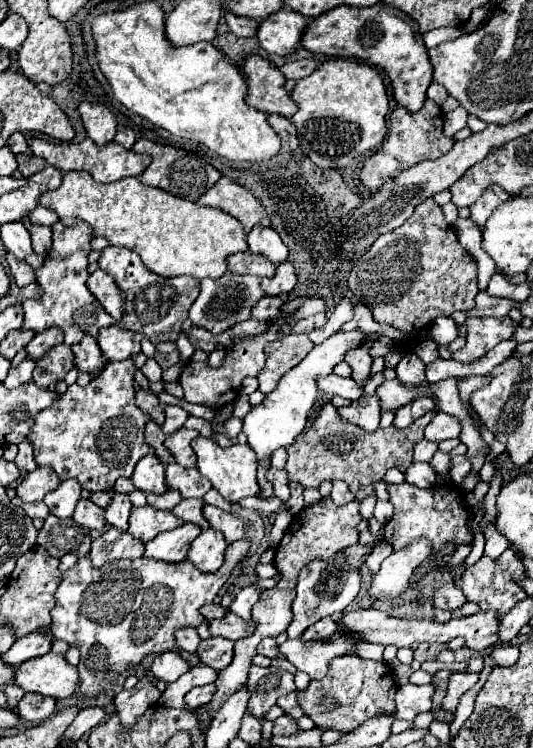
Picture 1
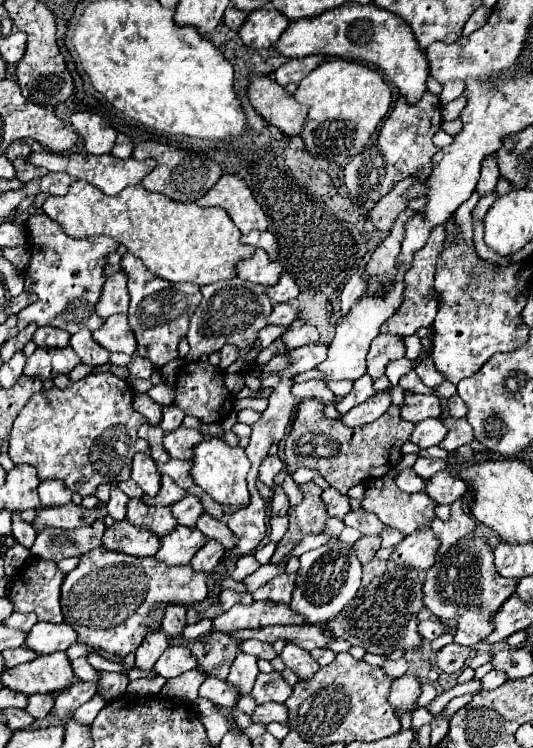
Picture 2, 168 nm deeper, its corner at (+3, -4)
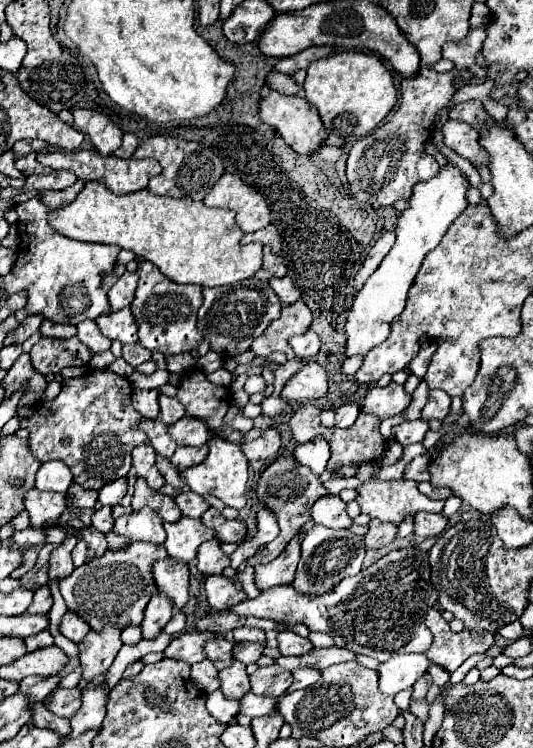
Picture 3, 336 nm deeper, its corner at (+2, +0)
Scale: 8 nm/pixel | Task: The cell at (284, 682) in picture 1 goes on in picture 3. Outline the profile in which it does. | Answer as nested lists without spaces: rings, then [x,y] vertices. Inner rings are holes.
[[[277,664],[269,668],[259,668],[255,674],[251,674],[251,690],[259,696],[279,698],[287,692],[291,682],[293,682],[291,672],[283,670]]]

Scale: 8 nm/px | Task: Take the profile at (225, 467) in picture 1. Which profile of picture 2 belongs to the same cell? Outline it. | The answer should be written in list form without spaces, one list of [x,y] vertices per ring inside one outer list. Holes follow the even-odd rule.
[[[222,438],[202,440],[194,448],[194,464],[190,476],[194,484],[200,486],[206,494],[210,494],[218,504],[228,504],[236,508],[250,504],[250,492],[246,484],[248,470],[250,470],[250,460],[246,456],[246,450],[240,446],[228,446]]]

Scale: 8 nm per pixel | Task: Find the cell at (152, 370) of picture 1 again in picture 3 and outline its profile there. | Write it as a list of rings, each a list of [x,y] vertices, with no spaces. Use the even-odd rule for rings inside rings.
[[[137,342],[133,346],[123,346],[123,358],[127,360],[127,364],[137,368],[139,364],[145,364],[151,360],[151,352]]]

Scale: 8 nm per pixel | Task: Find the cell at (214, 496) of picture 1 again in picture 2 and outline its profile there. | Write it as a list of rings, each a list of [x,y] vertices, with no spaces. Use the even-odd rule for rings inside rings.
[[[202,494],[202,496],[200,496],[200,500],[202,500],[202,506],[204,506],[204,512],[208,512],[208,514],[212,514],[214,518],[222,520],[224,510],[222,510],[222,506],[220,506],[216,500],[212,500],[208,494]]]

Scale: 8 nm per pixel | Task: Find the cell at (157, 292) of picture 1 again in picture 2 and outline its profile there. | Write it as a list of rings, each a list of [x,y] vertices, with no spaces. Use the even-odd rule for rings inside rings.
[[[130,252],[122,258],[122,268],[128,274],[128,290],[130,290],[130,310],[128,322],[138,340],[136,354],[148,358],[154,366],[164,366],[166,362],[178,358],[178,342],[186,336],[192,312],[198,308],[202,294],[200,286],[192,282],[172,284],[148,272],[148,268]]]

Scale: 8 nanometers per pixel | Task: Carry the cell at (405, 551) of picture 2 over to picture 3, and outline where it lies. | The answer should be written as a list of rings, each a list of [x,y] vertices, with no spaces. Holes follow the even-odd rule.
[[[419,512],[415,514],[415,538],[435,538],[447,528],[447,518],[443,514]]]

